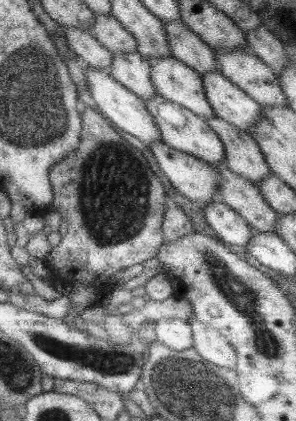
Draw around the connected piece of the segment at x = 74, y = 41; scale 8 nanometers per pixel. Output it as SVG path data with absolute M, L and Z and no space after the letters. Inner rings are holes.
M64 29L68 48L79 58L84 60L87 67L98 70L110 70L113 54L98 43L89 32L80 29Z

